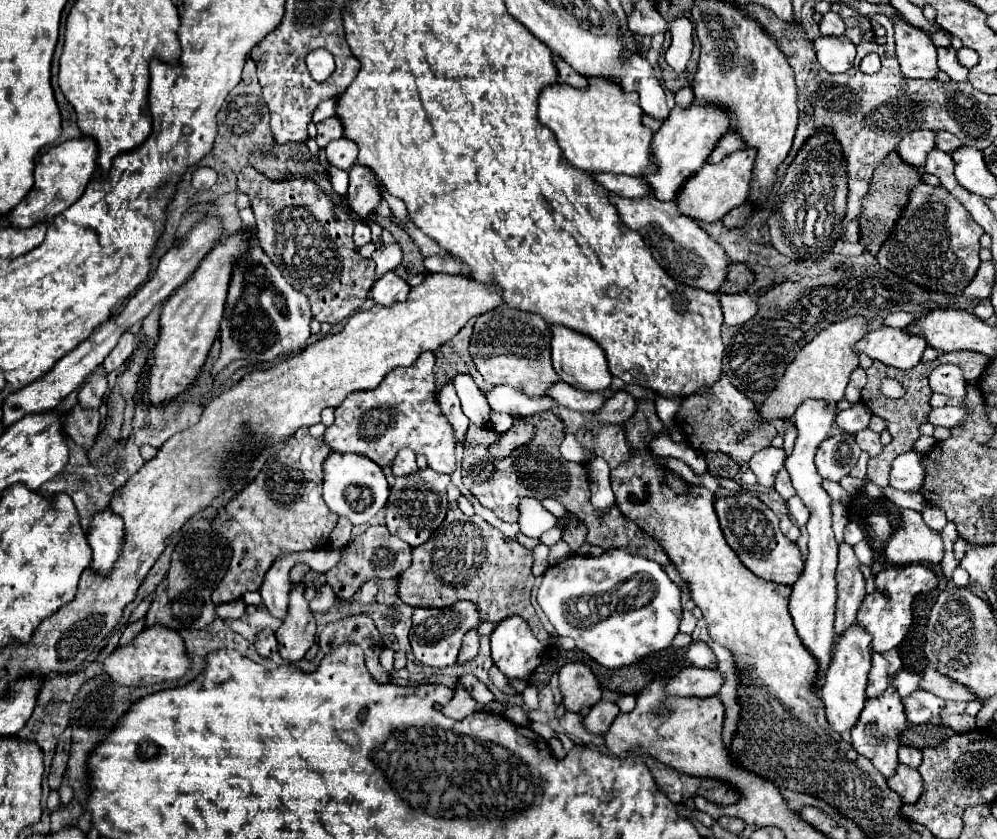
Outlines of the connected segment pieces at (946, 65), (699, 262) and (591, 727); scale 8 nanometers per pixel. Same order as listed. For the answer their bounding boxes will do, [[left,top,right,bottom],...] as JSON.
[[936,47,968,81],[608,195,728,293],[584,701,620,735]]

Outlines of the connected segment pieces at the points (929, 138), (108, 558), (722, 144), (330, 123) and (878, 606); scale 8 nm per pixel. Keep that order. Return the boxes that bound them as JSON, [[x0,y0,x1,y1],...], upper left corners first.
[[896,129,934,167],[88,509,124,573],[708,133,744,163],[316,117,344,149],[856,565,938,653]]

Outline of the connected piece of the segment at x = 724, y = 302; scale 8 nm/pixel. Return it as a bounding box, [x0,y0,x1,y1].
[720,295,758,325]

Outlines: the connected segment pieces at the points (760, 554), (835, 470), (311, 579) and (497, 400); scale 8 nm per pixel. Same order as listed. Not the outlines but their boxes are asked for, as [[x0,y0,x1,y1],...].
[[714,493,804,585],[816,435,860,481],[276,571,326,661],[486,385,560,417]]

